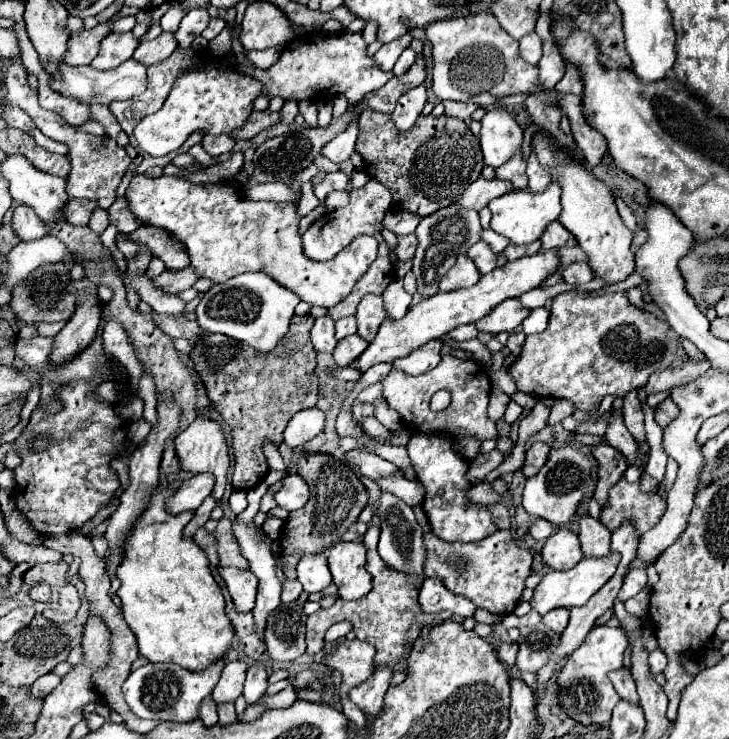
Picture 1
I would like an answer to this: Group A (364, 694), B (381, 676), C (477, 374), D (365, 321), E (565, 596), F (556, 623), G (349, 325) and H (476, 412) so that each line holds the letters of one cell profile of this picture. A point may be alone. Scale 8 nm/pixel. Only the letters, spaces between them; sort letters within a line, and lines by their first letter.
A B
C H
D
E
F
G

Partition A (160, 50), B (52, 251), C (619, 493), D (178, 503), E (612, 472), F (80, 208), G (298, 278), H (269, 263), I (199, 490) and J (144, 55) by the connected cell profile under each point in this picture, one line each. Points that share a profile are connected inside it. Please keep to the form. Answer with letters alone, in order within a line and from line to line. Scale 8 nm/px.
A J
B
C
D I
E
F
G H

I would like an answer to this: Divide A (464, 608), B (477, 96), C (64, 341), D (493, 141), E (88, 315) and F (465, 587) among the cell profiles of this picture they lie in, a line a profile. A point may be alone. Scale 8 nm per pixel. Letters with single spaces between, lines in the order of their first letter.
A
B
C E
D
F

